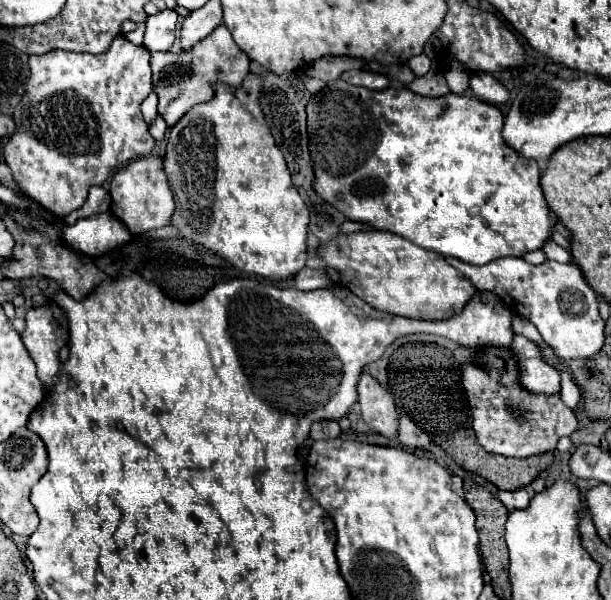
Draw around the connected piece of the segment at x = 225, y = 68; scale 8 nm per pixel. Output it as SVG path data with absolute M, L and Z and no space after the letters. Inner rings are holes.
M225 24L215 28L207 38L197 42L189 54L151 54L153 68L153 86L159 96L159 114L169 126L173 126L191 106L199 102L209 102L213 98L213 82L225 82L231 86L241 86L243 78L249 74L249 58L233 42L231 32Z

